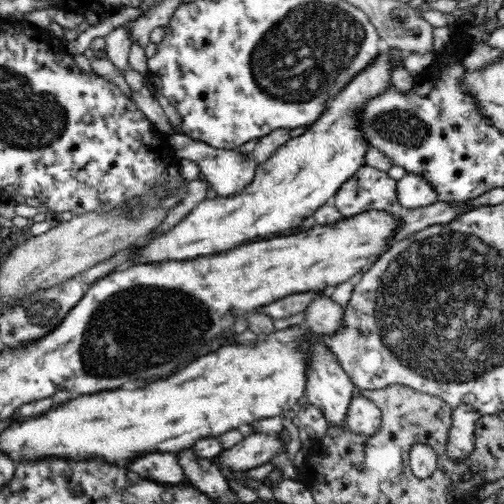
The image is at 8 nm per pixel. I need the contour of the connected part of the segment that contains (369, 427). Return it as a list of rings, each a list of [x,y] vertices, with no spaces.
[[[354,395],[344,416],[344,428],[362,436],[376,434],[381,426],[381,411],[376,404],[363,395]]]

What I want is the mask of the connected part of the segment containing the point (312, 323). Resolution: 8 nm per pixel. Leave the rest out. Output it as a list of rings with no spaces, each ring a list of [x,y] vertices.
[[[320,295],[304,311],[305,325],[320,336],[336,336],[344,330],[345,309],[329,295]]]

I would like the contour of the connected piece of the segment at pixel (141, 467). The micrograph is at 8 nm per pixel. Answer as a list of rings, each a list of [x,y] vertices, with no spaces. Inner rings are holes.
[[[148,453],[135,459],[126,468],[142,479],[164,483],[164,485],[190,483],[190,479],[186,477],[179,464],[177,453]]]

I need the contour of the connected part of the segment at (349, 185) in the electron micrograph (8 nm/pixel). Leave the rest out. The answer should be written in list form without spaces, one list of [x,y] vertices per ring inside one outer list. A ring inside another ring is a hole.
[[[367,164],[342,184],[331,203],[344,219],[369,210],[386,211],[390,217],[401,219],[406,211],[397,197],[397,180]]]

